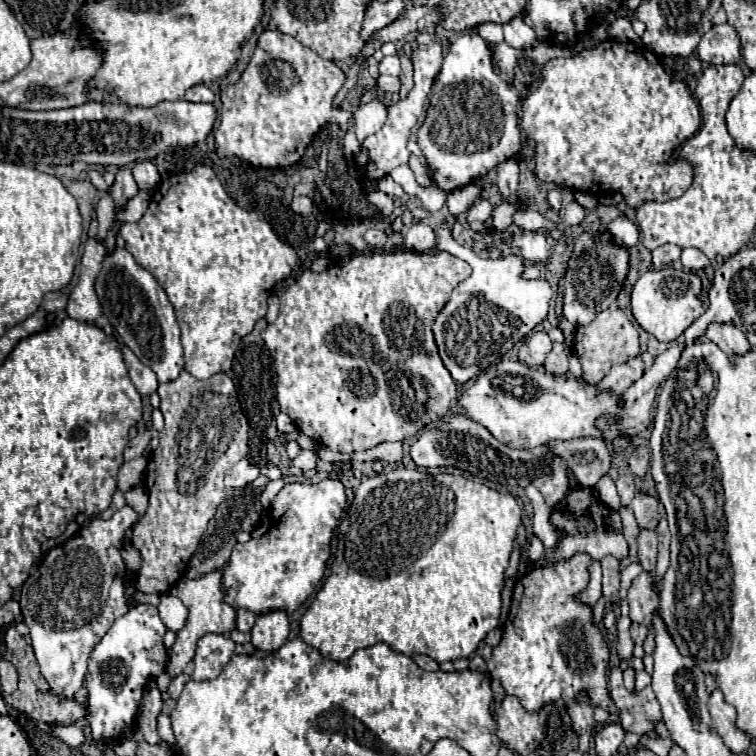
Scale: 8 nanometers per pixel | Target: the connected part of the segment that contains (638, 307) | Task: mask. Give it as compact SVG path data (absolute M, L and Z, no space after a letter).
M664 266L664 268L650 268L646 270L632 290L632 314L636 322L660 342L672 342L690 322L694 322L704 312L704 302L700 300L702 280L694 272L686 272L680 266Z

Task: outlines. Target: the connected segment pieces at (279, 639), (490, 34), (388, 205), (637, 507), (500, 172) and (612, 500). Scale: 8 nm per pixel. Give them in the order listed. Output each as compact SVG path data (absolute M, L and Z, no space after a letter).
M268 612L258 616L252 628L252 644L258 650L272 652L278 650L288 638L288 616L286 612Z
M484 22L482 26L478 26L478 34L484 38L484 42L488 44L490 50L494 50L504 40L502 26L494 24L494 22Z
M380 190L370 192L370 194L368 194L368 200L370 200L384 216L388 216L388 214L394 210L394 198L388 196L388 194L384 194L384 192L380 192Z
M638 492L632 500L632 506L634 510L634 516L638 520L638 526L642 530L656 530L662 514L660 514L660 504L658 504L658 498L648 494L648 492Z
M506 160L502 162L502 166L498 166L496 170L496 186L500 190L502 200L508 200L510 204L516 206L518 202L518 164L516 160Z
M604 476L604 478L598 482L596 488L598 488L598 492L600 492L600 500L602 500L606 506L610 506L610 508L614 508L614 510L620 510L616 486L614 486L614 482L612 482L610 476Z

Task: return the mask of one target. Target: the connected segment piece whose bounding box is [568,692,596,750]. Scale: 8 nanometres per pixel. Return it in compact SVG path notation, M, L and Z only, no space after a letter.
M584 692L580 694L580 700L576 704L568 706L568 714L570 714L572 726L574 726L574 730L576 730L578 738L580 738L580 750L588 750L592 732L596 728L596 720L594 720L590 704L586 702L586 694Z

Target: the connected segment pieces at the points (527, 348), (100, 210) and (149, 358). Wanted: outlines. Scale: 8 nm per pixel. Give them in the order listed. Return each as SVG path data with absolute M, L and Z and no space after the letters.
M538 330L538 332L532 332L530 336L526 336L526 340L520 346L518 358L530 368L538 368L544 364L550 350L552 350L552 340L548 338L548 334L544 330Z
M110 190L100 198L98 206L96 206L96 214L98 214L98 234L96 234L96 240L104 240L106 238L106 232L114 220L114 202L112 202L112 194Z
M116 248L112 254L104 256L96 290L98 298L102 298L104 316L118 332L118 338L156 372L158 382L170 382L178 378L184 366L180 328L174 316L174 308L156 278L148 270L140 268L128 250Z

